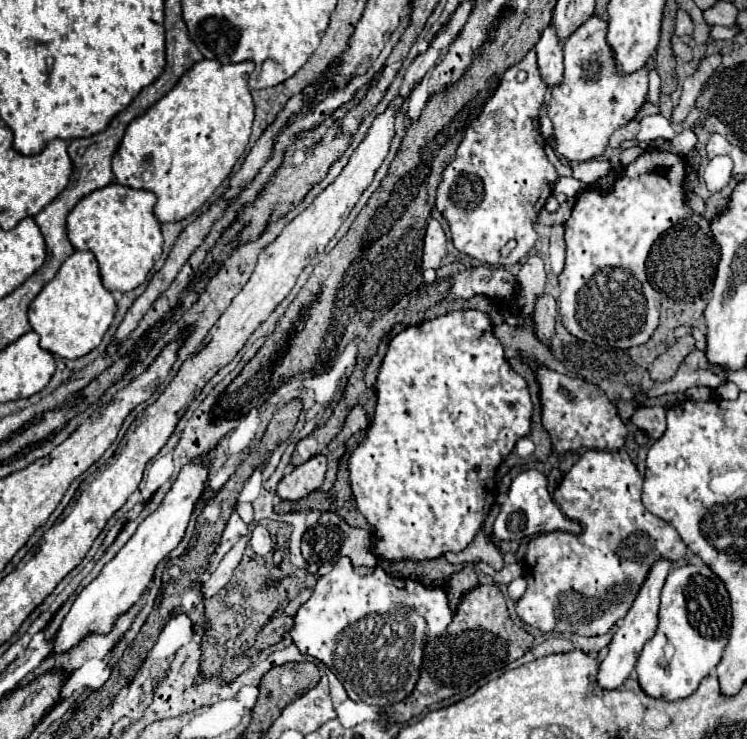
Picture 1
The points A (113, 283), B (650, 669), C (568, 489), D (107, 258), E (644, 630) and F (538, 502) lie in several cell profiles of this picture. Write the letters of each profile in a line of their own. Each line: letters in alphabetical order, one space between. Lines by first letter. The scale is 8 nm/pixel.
A D
B
C
E
F

